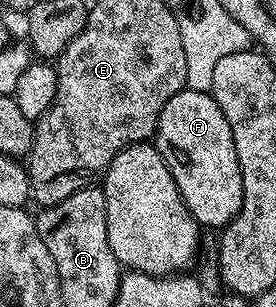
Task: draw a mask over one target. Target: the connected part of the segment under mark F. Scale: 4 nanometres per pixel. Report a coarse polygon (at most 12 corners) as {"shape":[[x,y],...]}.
{"shape":[[181,89],[156,144],[199,226],[242,209],[232,127],[209,93]]}

